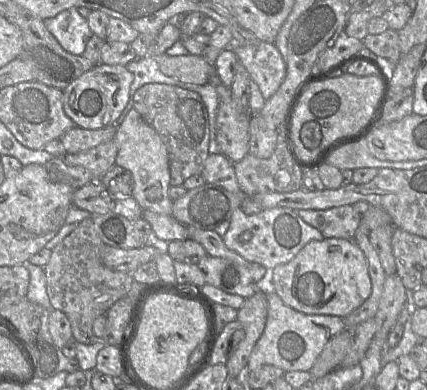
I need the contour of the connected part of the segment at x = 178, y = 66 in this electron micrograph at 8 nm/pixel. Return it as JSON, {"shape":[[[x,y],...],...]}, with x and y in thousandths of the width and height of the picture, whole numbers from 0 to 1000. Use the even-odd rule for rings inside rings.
{"shape":[[[382,136],[361,149],[386,192],[431,213],[478,218],[501,187],[501,167],[473,144]]]}

